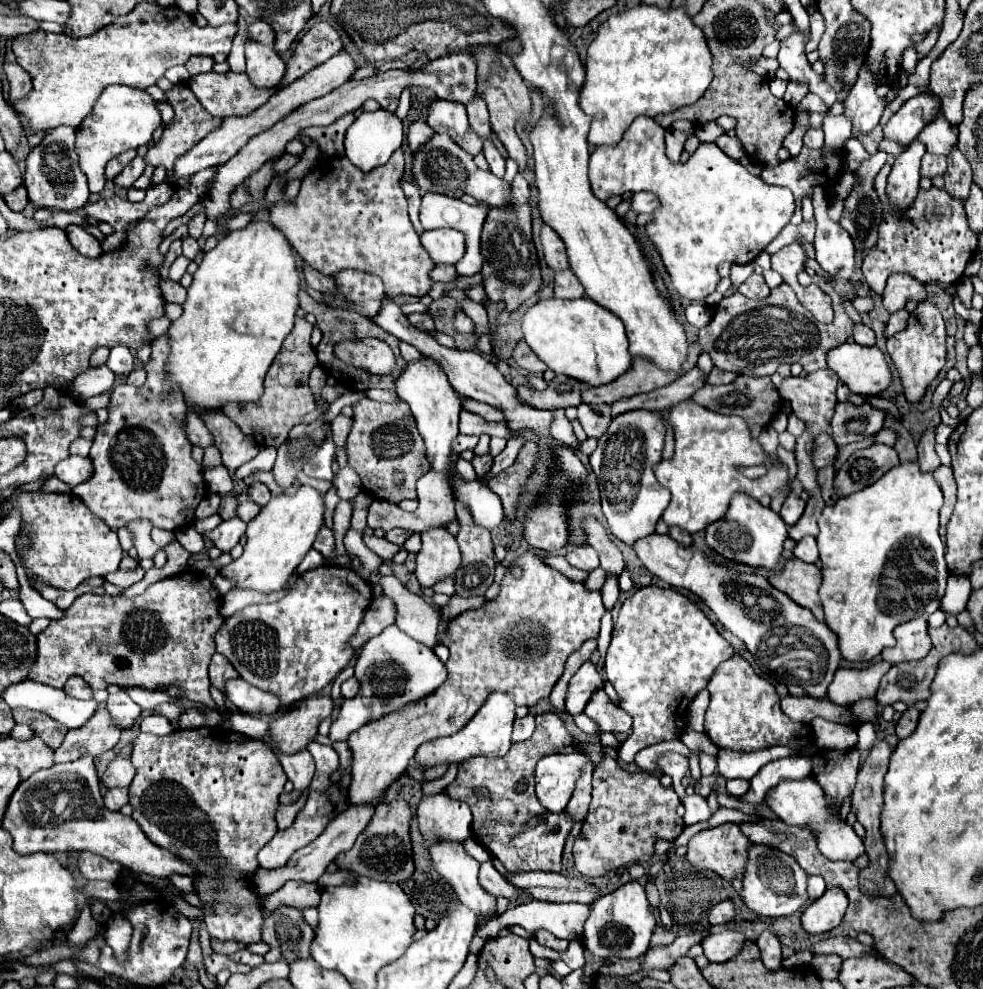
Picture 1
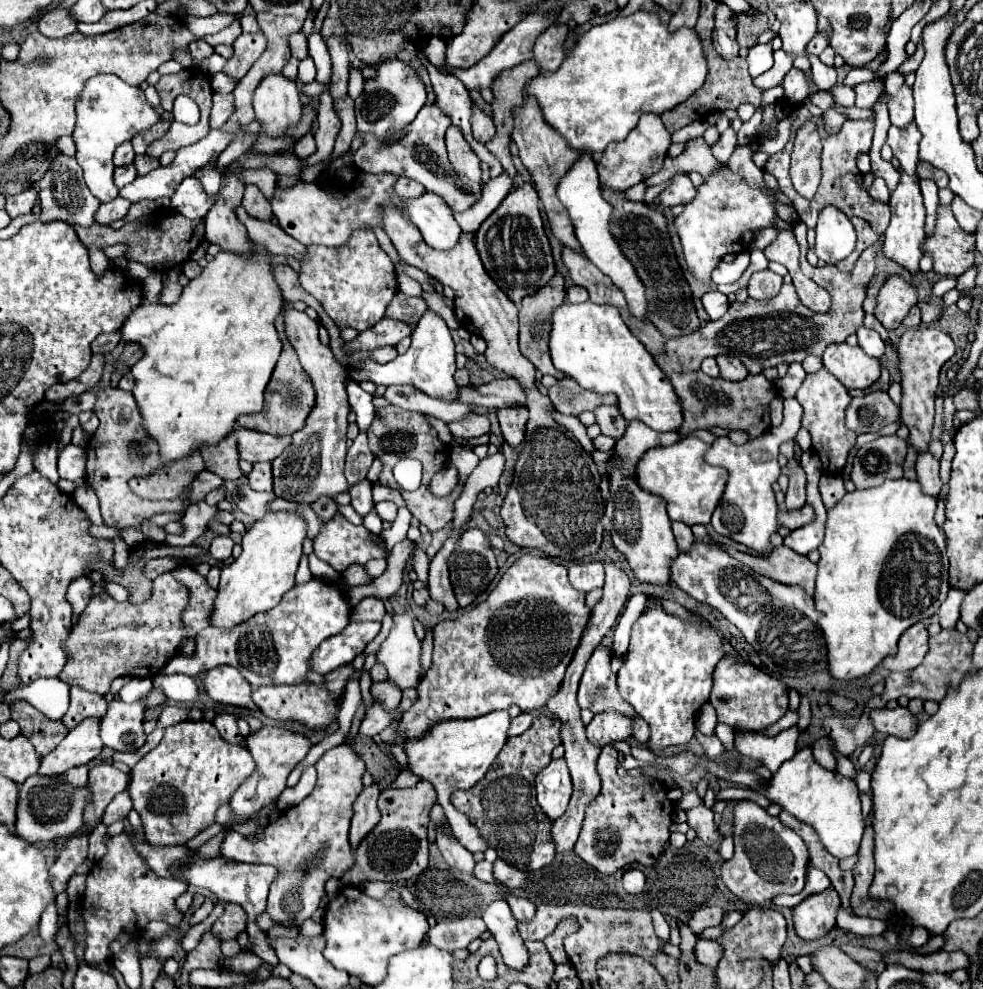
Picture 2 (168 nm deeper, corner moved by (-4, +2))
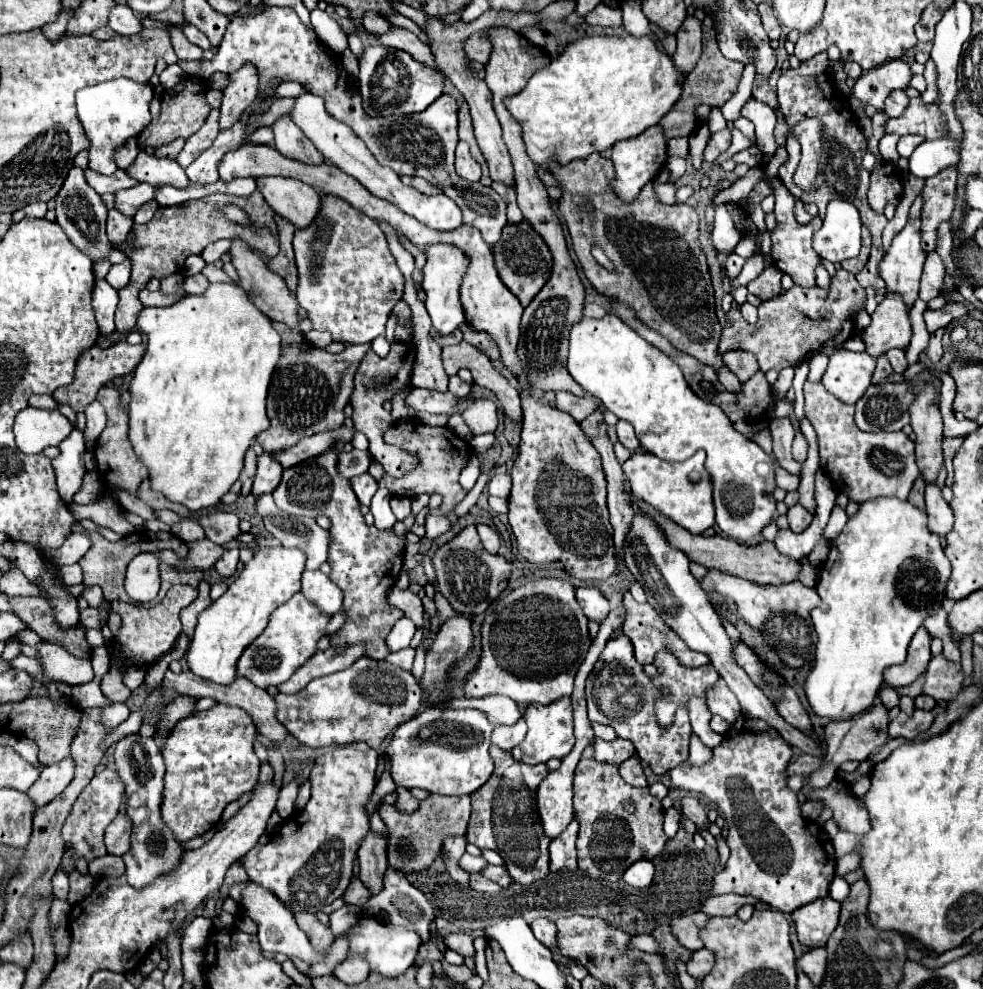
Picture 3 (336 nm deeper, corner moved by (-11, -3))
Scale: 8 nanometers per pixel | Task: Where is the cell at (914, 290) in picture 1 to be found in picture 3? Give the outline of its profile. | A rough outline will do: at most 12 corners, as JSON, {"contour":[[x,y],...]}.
{"contour":[[884,298],[862,330],[876,360],[912,338],[908,310]]}

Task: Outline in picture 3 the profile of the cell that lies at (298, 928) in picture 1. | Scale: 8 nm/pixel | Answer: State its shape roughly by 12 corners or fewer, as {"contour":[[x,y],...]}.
{"contour":[[320,750],[312,798],[242,858],[294,912],[350,884],[376,750]]}

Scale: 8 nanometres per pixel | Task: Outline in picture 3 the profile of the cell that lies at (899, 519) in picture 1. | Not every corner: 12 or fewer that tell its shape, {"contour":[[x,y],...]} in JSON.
{"contour":[[874,498],[830,542],[804,692],[850,720],[942,606],[926,512]]}

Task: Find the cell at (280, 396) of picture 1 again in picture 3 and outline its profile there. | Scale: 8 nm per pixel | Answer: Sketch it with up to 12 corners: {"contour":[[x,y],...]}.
{"contour":[[272,322],[282,356],[268,388],[268,454],[336,430],[344,374],[368,344],[328,354]]}

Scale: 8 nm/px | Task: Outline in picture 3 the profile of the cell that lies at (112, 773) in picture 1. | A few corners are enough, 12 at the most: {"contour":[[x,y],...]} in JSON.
{"contour":[[106,768],[90,780],[62,826],[86,860],[106,854],[104,830],[124,784]]}

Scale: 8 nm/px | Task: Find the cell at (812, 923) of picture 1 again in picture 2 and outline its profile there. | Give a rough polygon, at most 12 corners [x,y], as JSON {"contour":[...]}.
{"contour":[[835,889],[809,895],[793,907],[801,939],[835,929],[841,899]]}

